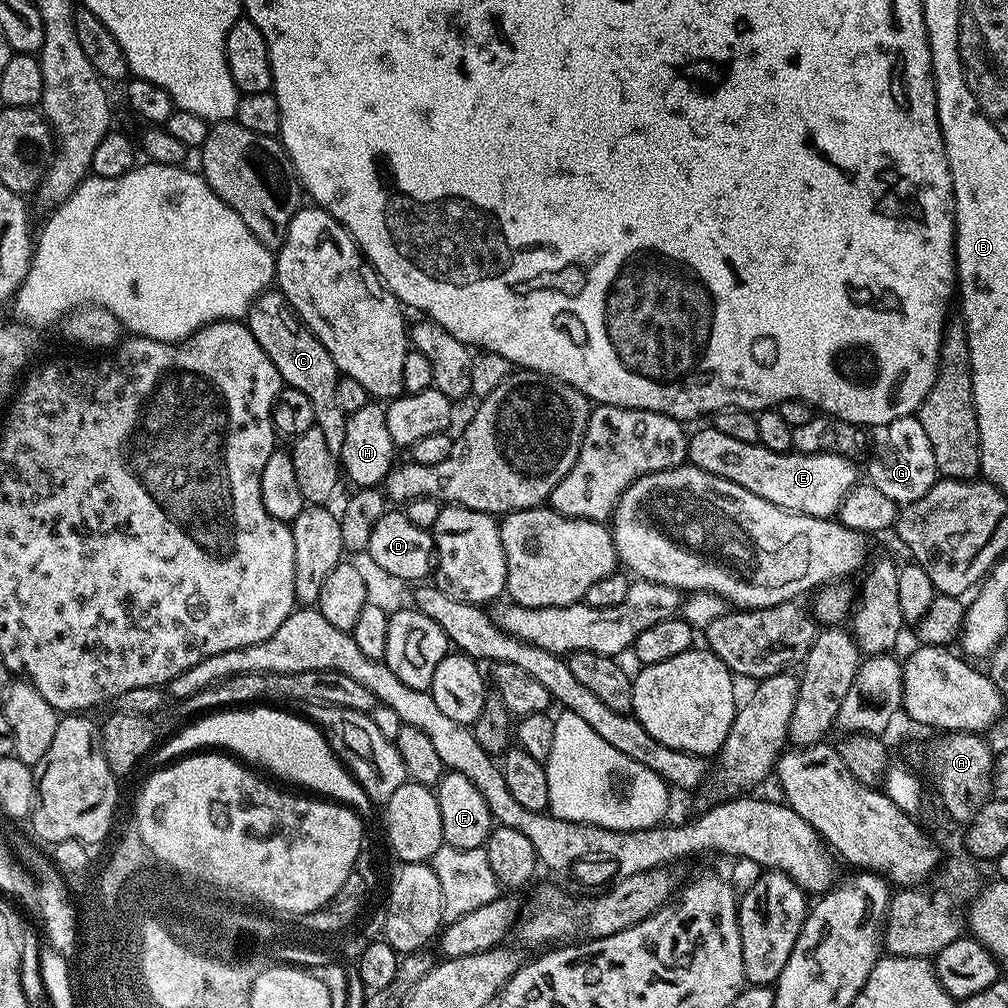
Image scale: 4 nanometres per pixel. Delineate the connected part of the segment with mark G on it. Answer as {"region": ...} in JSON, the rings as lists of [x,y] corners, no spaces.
{"region":[[[917,415],[895,419],[887,425],[886,432],[888,446],[869,464],[867,479],[876,489],[881,490],[886,498],[890,498],[898,506],[903,506],[924,497],[936,484],[940,475],[930,438],[927,437]]]}

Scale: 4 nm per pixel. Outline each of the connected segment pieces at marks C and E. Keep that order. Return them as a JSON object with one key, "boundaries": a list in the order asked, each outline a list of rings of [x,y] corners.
{"boundaries":[[[[265,290],[250,306],[246,317],[250,334],[266,350],[266,358],[274,362],[281,381],[294,390],[302,390],[314,406],[315,427],[322,430],[326,443],[330,445],[330,454],[339,457],[342,441],[346,438],[347,415],[338,406],[338,382],[342,375],[334,358],[318,342],[316,335],[304,325],[300,315],[290,306],[290,302],[278,290]]],[[[714,426],[700,428],[689,435],[687,463],[718,478],[726,478],[750,490],[750,494],[774,502],[774,506],[823,520],[839,513],[842,502],[858,483],[856,468],[852,465],[855,463],[847,456],[766,450],[760,444],[738,442],[738,438],[730,438]]]]}

